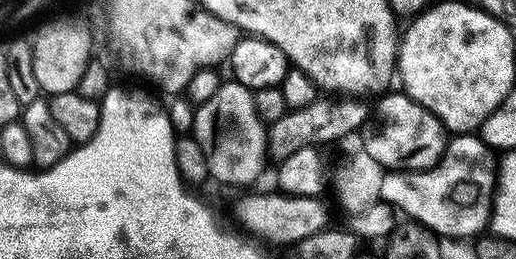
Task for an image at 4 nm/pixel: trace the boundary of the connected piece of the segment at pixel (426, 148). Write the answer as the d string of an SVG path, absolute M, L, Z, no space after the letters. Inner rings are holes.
M386 92L376 99L377 107L372 107L363 127L363 150L386 171L430 170L445 150L447 131L434 114L423 108L423 104L411 100L404 92L393 93Z

